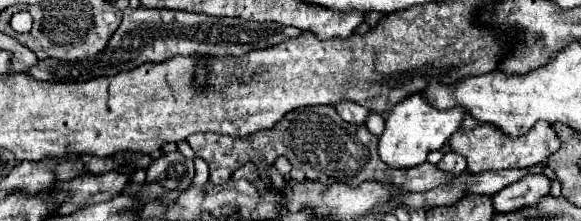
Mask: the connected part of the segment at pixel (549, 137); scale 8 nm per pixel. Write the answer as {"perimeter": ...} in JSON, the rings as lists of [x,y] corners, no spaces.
{"perimeter":[[[538,121],[526,135],[510,139],[504,137],[498,129],[492,129],[492,125],[478,125],[472,131],[458,129],[450,137],[450,151],[466,157],[468,171],[470,173],[484,173],[484,171],[496,171],[496,169],[528,169],[534,165],[544,163],[556,149],[560,147],[560,139],[556,137],[556,131],[546,121]]]}

